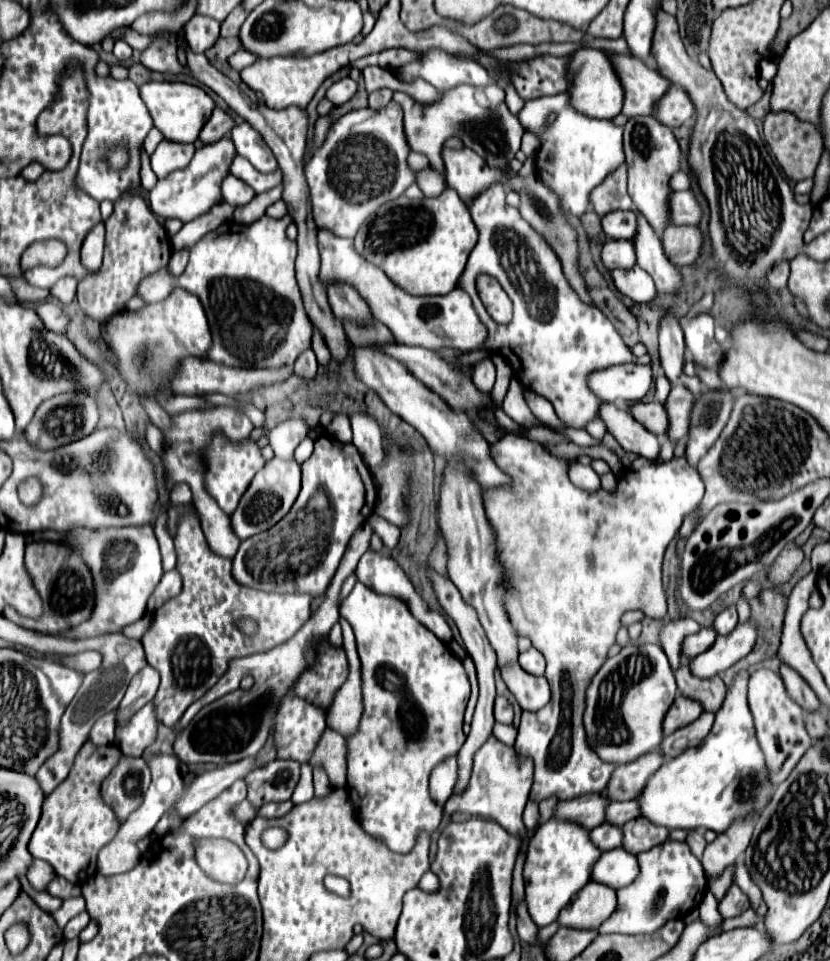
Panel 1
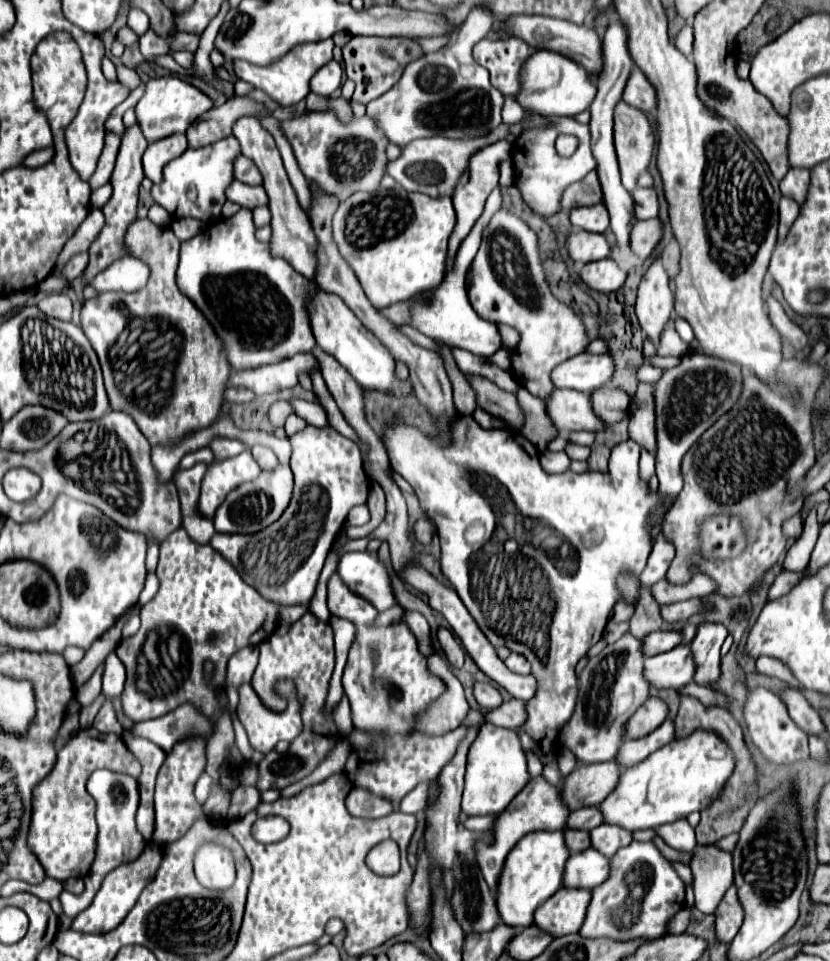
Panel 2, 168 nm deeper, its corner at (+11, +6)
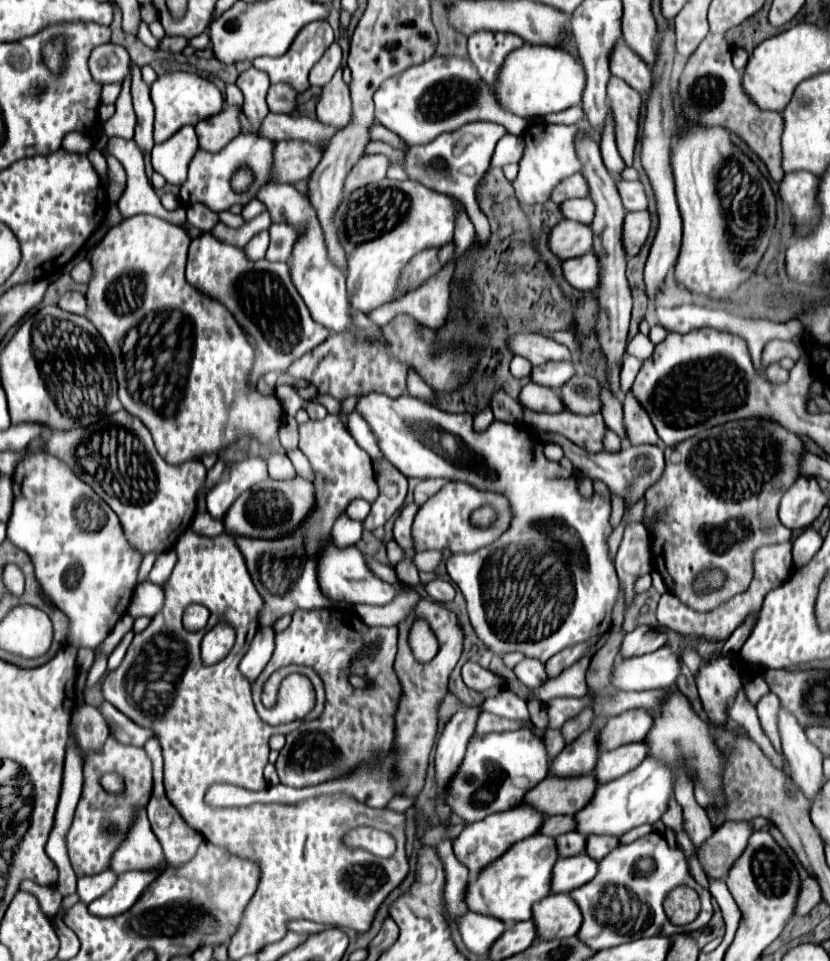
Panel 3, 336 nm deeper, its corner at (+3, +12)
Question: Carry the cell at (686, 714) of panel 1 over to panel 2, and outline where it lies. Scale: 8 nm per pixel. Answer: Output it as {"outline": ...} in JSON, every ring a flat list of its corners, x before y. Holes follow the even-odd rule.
{"outline":[[650,696,648,702,628,720,626,738,642,738,656,730,668,718,668,704,658,696]]}

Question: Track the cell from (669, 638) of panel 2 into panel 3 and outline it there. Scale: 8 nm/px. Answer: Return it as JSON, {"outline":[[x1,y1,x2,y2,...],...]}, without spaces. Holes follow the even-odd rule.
{"outline":[[638,626,636,630,628,632,620,646,622,658,642,656,648,652,654,652,666,644,666,634,660,630,652,630,650,626]]}

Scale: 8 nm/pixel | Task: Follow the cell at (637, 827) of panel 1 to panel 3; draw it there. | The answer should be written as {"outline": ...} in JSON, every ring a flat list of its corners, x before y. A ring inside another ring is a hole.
{"outline":[[588,836,584,852,594,860,602,860,614,846,618,846,618,838,614,836]]}

